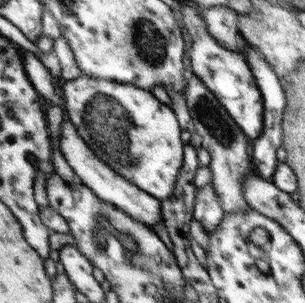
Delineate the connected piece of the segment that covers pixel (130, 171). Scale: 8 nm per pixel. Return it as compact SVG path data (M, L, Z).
M80 76L76 80L61 82L59 93L66 102L65 118L76 126L80 138L84 139L102 162L106 162L112 170L116 171L116 174L124 176L128 182L154 198L162 200L174 194L176 180L182 168L182 140L180 140L180 126L176 122L174 110L170 110L168 105L162 104L143 87L128 82L112 82L104 78Z

